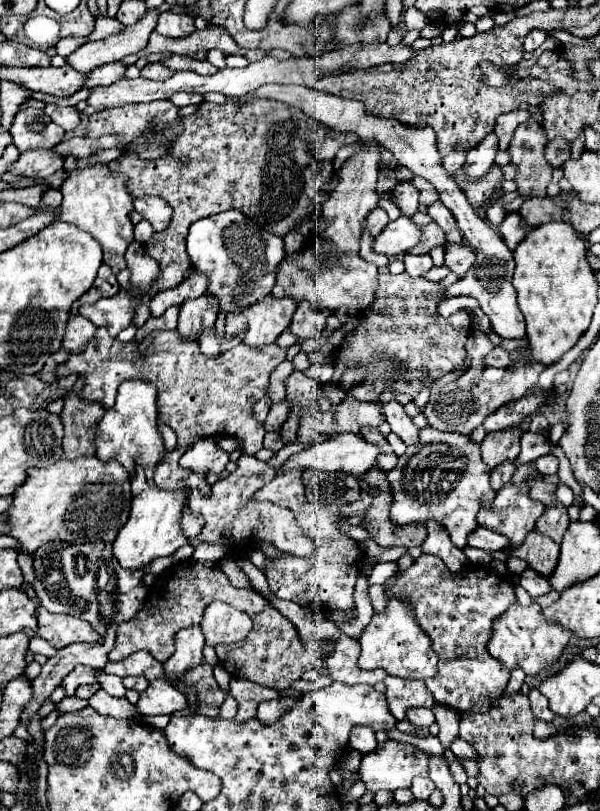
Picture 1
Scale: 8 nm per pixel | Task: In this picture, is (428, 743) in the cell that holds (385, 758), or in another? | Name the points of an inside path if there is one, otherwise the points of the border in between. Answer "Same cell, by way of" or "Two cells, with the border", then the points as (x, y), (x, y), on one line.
Two cells, with the border (389, 739), (404, 742), (407, 744), (413, 744), (413, 746), (420, 748), (422, 751), (425, 751), (429, 755)

